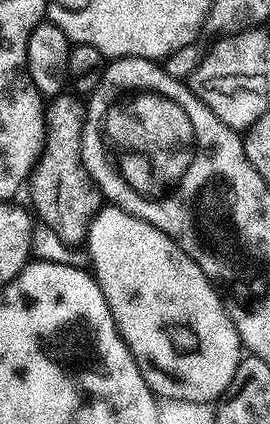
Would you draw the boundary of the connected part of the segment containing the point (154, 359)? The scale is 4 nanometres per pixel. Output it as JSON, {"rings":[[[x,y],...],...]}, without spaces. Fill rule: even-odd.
{"rings":[[[112,205],[102,206],[89,226],[87,248],[88,247],[89,259],[93,262],[91,274],[93,278],[97,280],[97,284],[103,289],[103,297],[111,309],[113,319],[117,323],[121,334],[124,335],[126,343],[133,348],[134,355],[139,358],[141,370],[145,372],[145,380],[150,389],[152,389],[153,394],[161,401],[178,399],[179,401],[185,402],[216,404],[231,385],[231,381],[235,377],[235,369],[239,369],[243,358],[243,348],[241,346],[239,333],[233,324],[233,318],[229,316],[226,300],[223,298],[222,292],[215,286],[214,280],[207,278],[203,273],[203,269],[199,269],[199,265],[195,260],[193,260],[176,241],[171,237],[167,237],[167,233],[163,233],[159,229],[155,229],[155,225],[151,225],[147,221],[143,221],[131,213],[127,213],[122,207],[115,207]]]}

